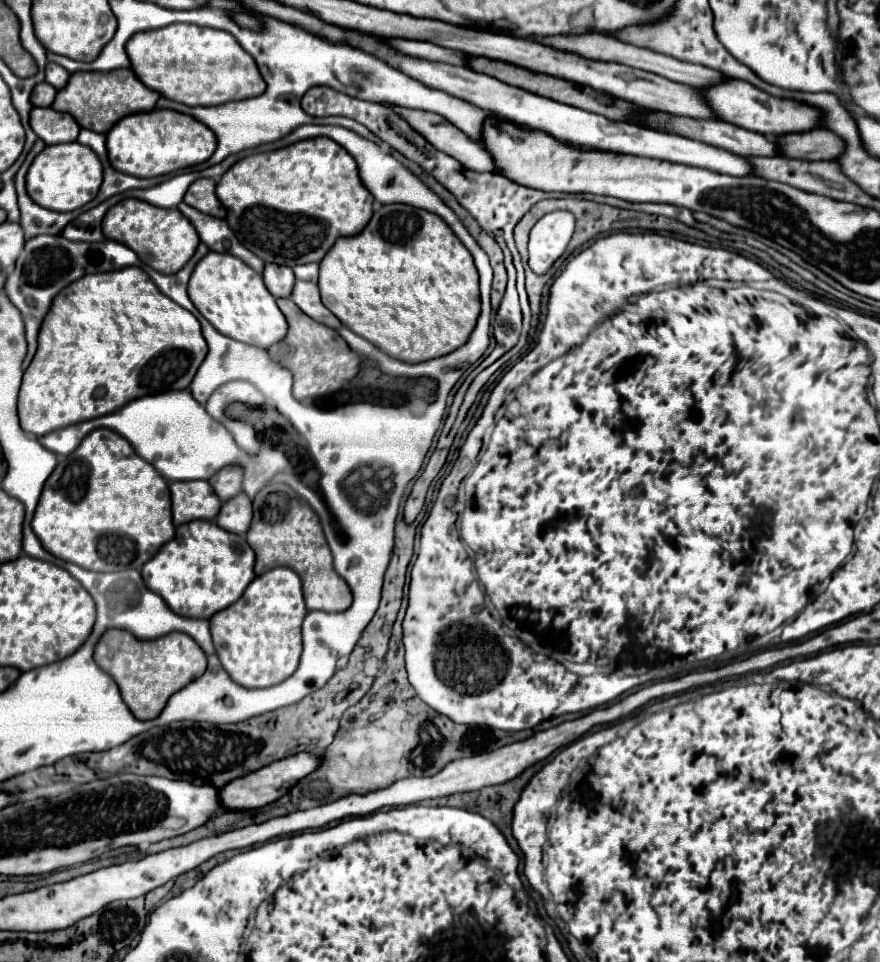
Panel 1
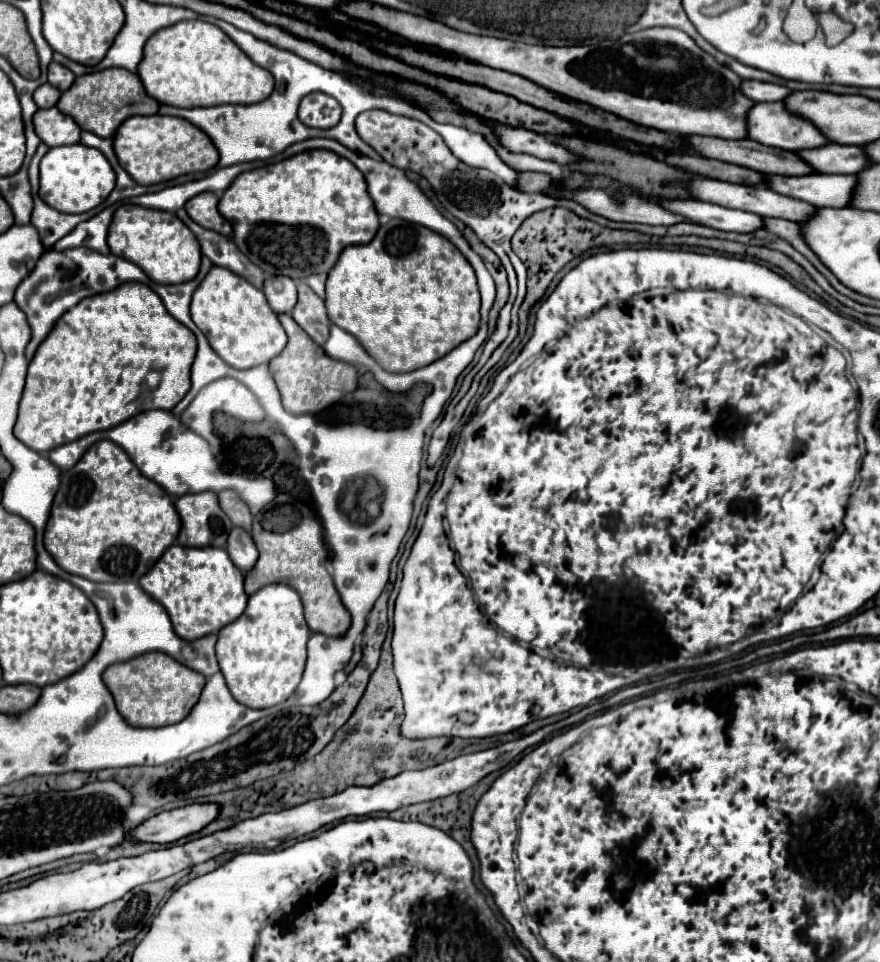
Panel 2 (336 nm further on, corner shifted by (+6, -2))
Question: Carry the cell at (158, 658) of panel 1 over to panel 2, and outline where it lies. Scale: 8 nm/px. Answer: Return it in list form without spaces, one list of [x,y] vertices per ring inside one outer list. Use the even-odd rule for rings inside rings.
[[[143,653],[131,661],[109,665],[103,681],[111,691],[121,717],[135,727],[163,727],[173,725],[191,711],[197,703],[205,677],[165,653]]]

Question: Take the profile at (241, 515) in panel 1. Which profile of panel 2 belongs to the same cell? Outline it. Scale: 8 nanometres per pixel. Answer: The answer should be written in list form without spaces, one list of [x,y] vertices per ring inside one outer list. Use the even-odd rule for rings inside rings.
[[[241,527],[231,529],[225,549],[231,555],[231,561],[243,571],[249,571],[259,557],[257,547],[253,543],[253,537],[247,531],[241,531]]]

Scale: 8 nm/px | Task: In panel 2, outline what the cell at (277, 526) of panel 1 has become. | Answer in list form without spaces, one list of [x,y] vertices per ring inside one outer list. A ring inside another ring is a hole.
[[[279,493],[253,517],[251,535],[259,549],[259,559],[255,567],[245,573],[245,593],[251,595],[259,591],[259,587],[265,587],[265,583],[285,583],[301,595],[305,621],[311,631],[331,637],[343,635],[351,625],[351,615],[341,603],[333,579],[325,567],[327,549],[319,515],[289,493]]]

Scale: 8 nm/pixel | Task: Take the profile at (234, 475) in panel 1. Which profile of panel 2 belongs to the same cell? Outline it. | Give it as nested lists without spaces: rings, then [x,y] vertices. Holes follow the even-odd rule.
[[[219,491],[219,505],[225,511],[225,515],[231,519],[233,525],[243,527],[245,531],[251,531],[251,513],[245,501],[235,491]]]

